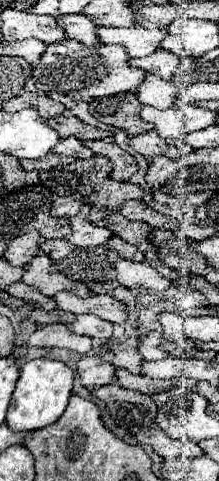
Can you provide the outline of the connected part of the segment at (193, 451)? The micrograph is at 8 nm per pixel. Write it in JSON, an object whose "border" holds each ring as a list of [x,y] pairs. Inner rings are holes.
{"border":[[[155,425],[151,427],[143,427],[143,431],[137,431],[133,435],[139,443],[147,443],[153,447],[153,451],[163,457],[163,459],[175,459],[175,457],[199,457],[203,455],[201,453],[201,447],[187,439],[187,441],[181,441],[181,439],[171,439],[167,437],[163,431],[159,431]]]}

